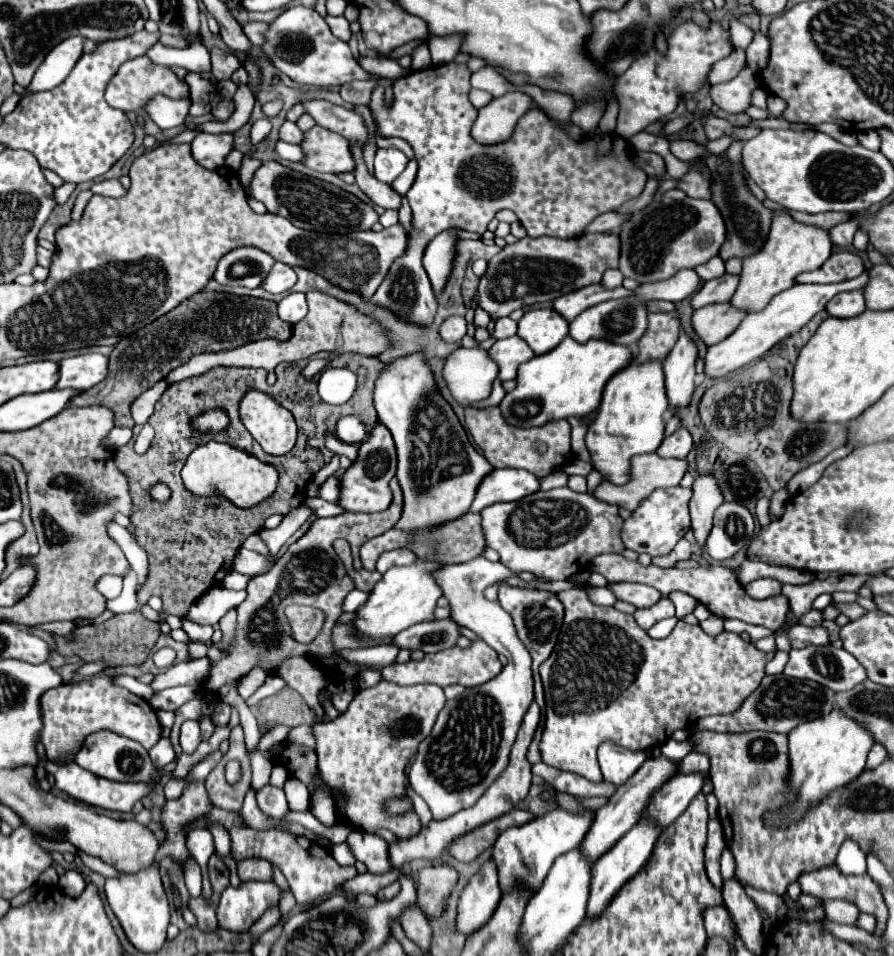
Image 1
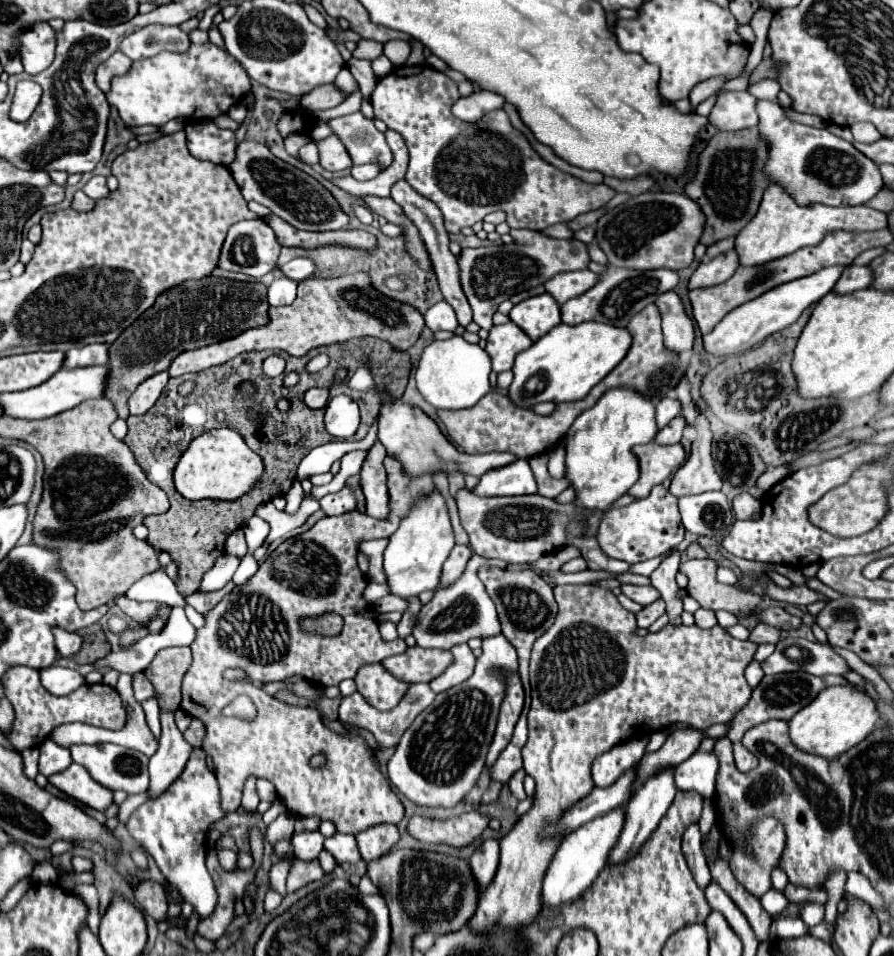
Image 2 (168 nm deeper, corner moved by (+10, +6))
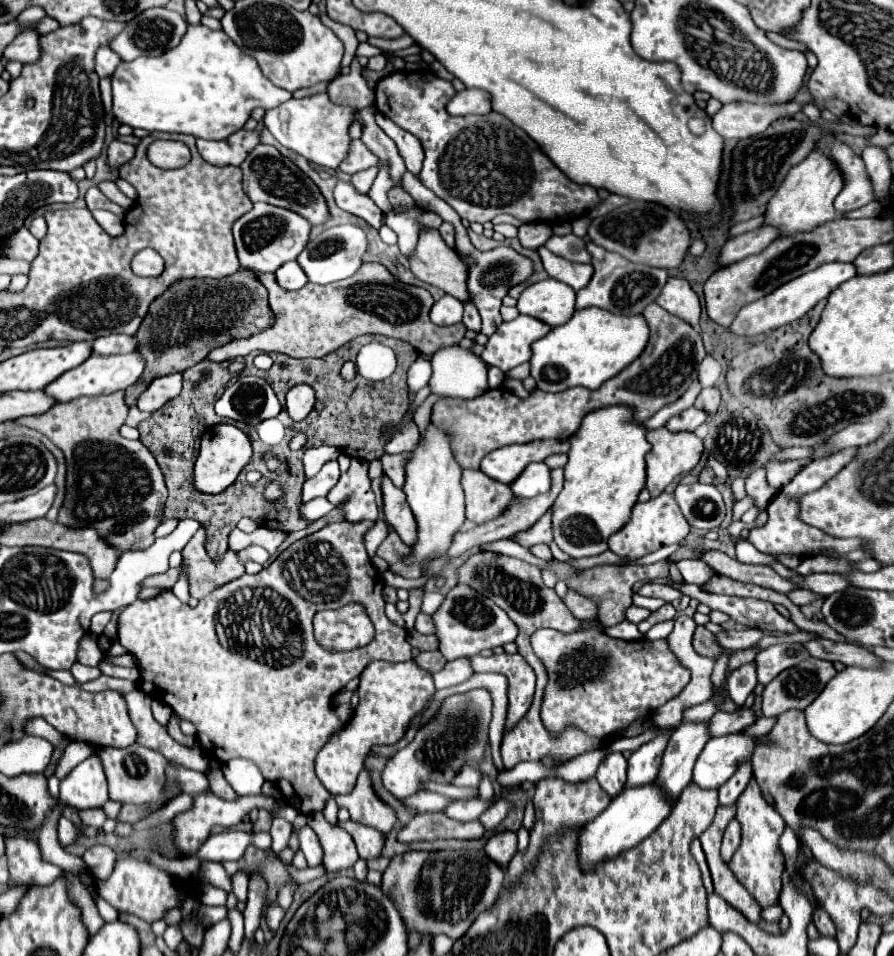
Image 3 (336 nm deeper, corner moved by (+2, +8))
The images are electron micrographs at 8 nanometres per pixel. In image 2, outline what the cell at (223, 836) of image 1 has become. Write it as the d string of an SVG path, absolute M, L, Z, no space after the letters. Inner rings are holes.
M217 848L217 856L219 856L219 862L225 870L235 870L235 862L237 862L237 854L227 850L227 848Z

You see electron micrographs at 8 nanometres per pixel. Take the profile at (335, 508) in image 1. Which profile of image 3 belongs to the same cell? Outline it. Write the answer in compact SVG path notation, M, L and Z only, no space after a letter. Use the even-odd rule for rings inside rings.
M351 460L351 468L345 474L341 474L339 482L327 494L327 500L339 506L345 512L345 518L349 522L359 522L359 520L377 522L379 520L379 510L373 500L371 482L367 478L367 462ZM345 498L349 502L341 504Z

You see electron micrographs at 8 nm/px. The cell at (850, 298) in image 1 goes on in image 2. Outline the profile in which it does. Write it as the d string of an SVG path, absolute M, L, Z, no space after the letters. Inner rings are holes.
M847 266L843 276L837 280L833 292L839 296L853 294L857 290L869 288L871 282L873 282L873 274L871 274L869 266Z

